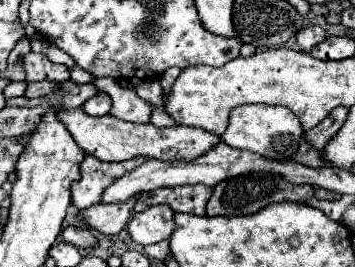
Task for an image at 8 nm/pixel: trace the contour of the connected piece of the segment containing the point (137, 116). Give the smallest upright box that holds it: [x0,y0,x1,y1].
[92,78,152,122]

